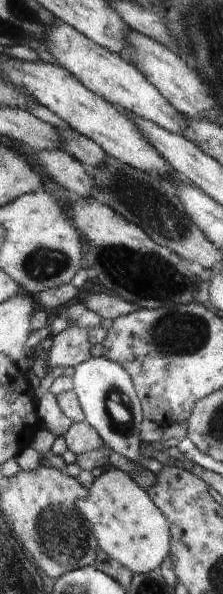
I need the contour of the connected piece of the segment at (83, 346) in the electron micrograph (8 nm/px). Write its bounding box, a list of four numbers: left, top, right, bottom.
[46,324,93,368]

